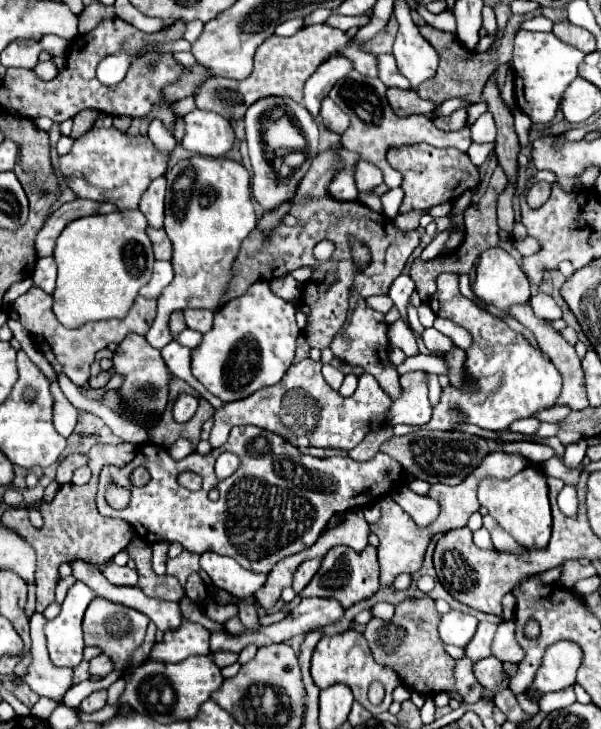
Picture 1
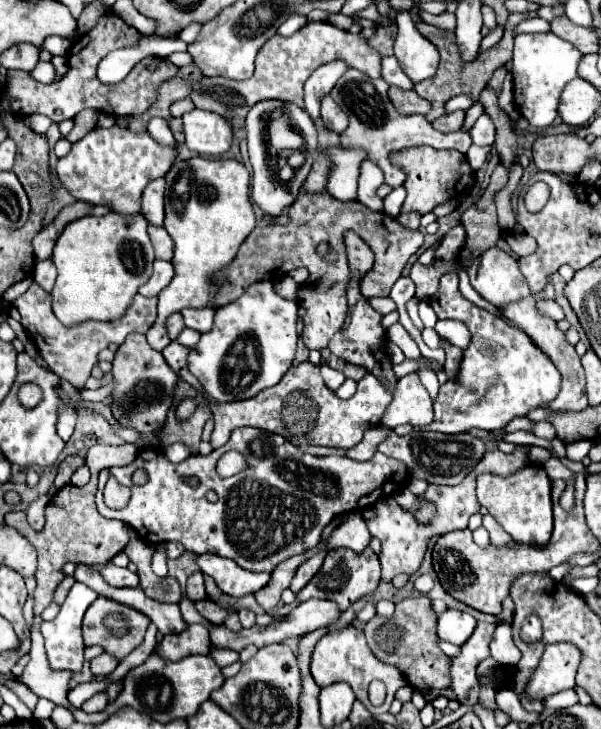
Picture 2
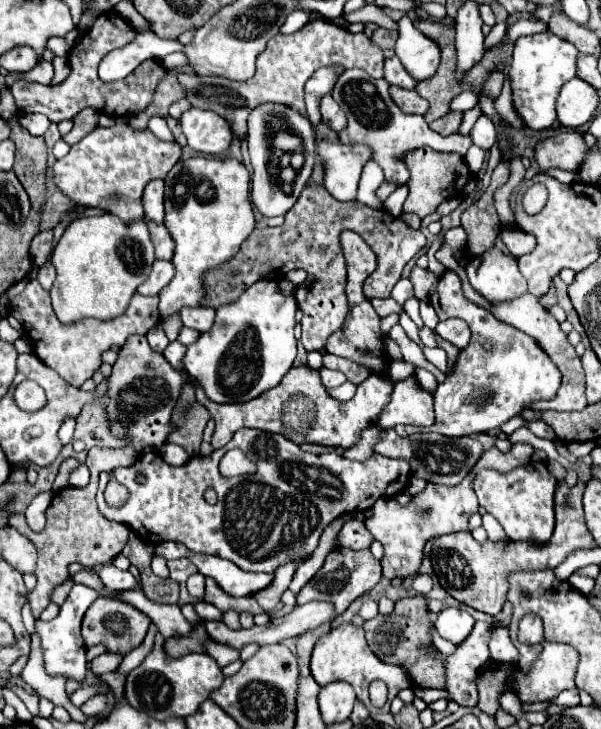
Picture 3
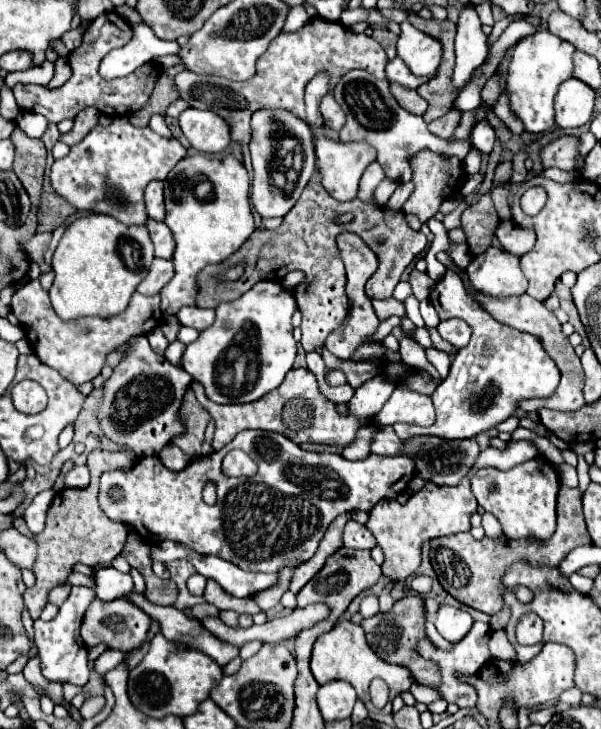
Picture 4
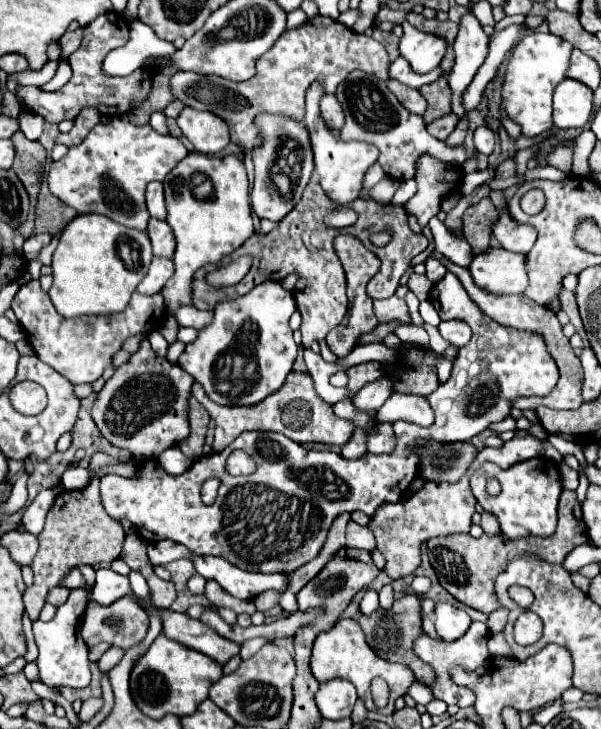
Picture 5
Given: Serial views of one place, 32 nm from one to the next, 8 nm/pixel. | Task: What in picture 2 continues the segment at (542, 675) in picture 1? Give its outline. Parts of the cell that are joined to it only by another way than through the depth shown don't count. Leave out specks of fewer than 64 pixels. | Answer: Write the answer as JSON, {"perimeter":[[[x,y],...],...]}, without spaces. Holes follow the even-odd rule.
{"perimeter":[[[568,642],[548,644],[544,656],[532,674],[524,696],[530,700],[542,700],[548,694],[574,688],[576,668],[580,664],[580,650]]]}

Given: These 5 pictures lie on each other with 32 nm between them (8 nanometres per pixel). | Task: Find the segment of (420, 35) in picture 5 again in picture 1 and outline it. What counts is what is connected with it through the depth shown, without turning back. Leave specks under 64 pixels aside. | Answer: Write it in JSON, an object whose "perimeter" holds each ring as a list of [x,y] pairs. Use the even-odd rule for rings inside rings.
{"perimeter":[[[396,4],[394,16],[398,18],[400,30],[394,42],[394,58],[398,64],[398,70],[404,78],[408,78],[412,90],[418,90],[418,86],[432,78],[438,68],[438,54],[436,50],[420,36],[418,26],[412,22],[410,6],[408,4]]]}

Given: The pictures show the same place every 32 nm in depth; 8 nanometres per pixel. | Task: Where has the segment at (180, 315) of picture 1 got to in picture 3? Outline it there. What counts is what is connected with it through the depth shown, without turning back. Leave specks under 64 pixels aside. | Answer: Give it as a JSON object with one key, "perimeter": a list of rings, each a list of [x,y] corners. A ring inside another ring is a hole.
{"perimeter":[[[178,314],[164,320],[164,332],[166,332],[168,340],[176,340],[176,336],[180,334],[180,328],[182,328],[182,320]]]}

